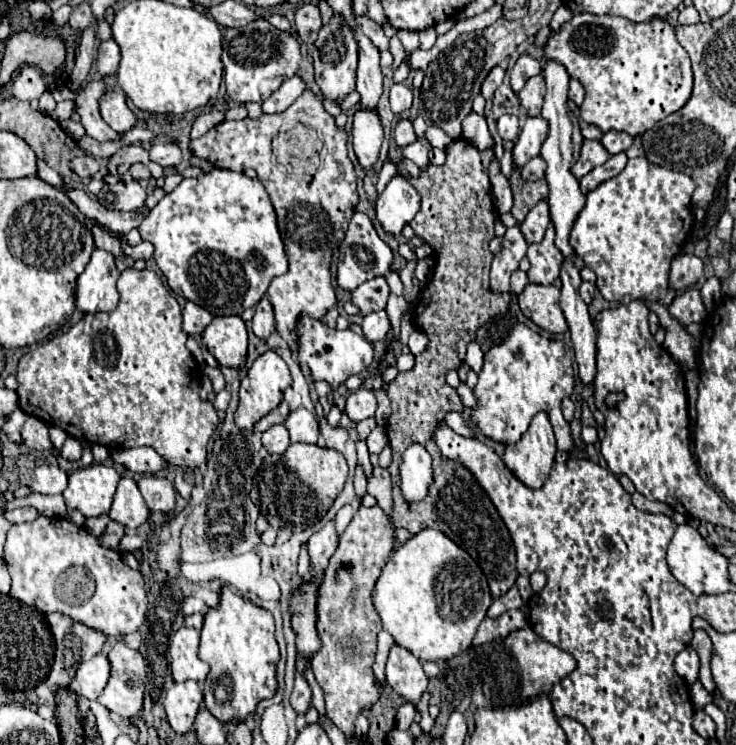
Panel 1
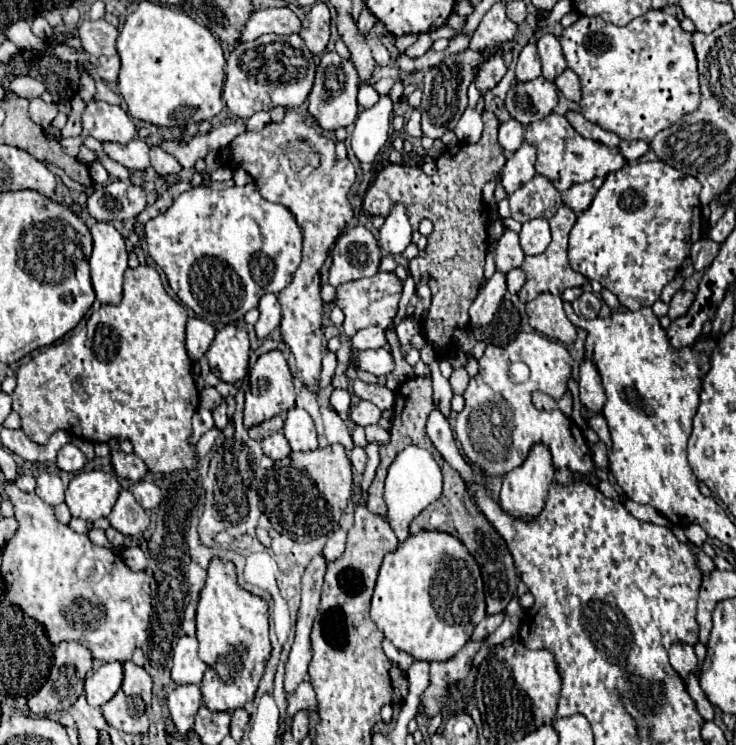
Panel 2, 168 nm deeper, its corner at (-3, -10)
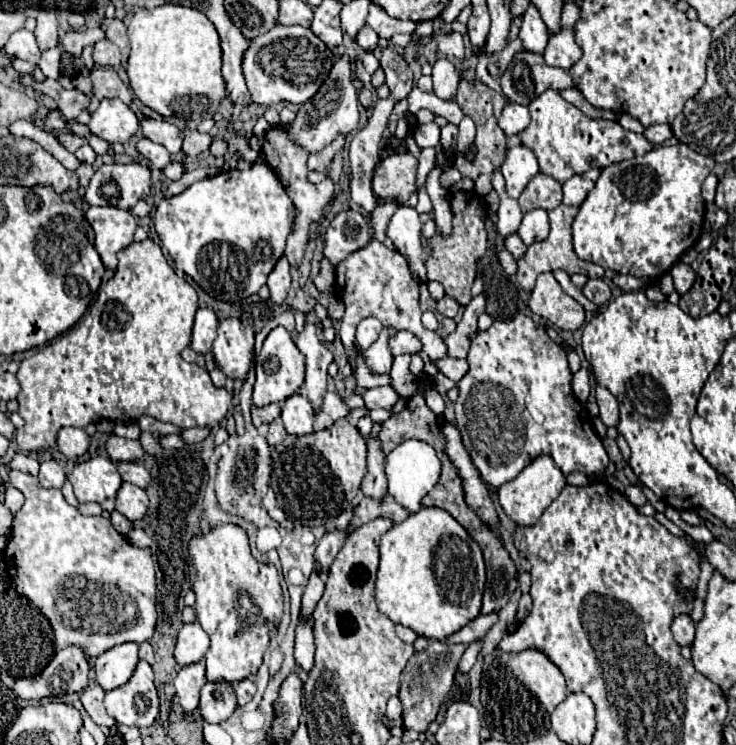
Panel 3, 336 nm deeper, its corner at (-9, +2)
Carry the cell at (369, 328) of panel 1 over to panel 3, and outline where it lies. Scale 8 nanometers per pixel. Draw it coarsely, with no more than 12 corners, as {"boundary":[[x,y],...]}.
{"boundary":[[364,318],[356,328],[356,346],[366,350],[376,342],[382,324]]}

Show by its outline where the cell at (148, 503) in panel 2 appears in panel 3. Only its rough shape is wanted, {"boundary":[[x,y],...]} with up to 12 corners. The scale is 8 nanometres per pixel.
{"boundary":[[118,462],[124,482],[148,488],[148,470],[138,462]]}

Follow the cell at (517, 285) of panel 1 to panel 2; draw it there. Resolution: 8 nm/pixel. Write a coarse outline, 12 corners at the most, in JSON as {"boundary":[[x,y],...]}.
{"boundary":[[520,268],[508,272],[508,292],[518,294],[526,282]]}

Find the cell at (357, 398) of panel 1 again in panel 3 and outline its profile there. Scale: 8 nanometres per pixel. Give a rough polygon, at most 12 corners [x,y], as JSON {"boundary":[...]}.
{"boundary":[[392,386],[370,388],[364,394],[366,408],[392,408],[398,392]]}

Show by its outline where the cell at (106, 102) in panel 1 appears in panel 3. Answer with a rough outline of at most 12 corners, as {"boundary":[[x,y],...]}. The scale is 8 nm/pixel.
{"boundary":[[118,98],[102,100],[88,126],[108,144],[140,128]]}

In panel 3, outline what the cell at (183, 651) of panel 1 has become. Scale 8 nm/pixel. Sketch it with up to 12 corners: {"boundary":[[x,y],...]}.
{"boundary":[[198,620],[178,632],[174,658],[180,666],[200,662],[210,646]]}

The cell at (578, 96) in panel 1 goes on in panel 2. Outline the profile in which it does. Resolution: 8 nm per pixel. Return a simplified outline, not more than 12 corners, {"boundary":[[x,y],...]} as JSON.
{"boundary":[[572,70],[556,78],[570,102],[580,102],[580,78]]}

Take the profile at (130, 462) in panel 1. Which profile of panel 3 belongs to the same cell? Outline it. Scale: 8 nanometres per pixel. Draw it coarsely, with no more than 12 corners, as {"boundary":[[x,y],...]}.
{"boundary":[[116,434],[106,440],[114,462],[140,460],[144,448],[138,440]]}

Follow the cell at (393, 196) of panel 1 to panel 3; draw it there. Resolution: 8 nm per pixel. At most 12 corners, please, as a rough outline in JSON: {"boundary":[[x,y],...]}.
{"boundary":[[398,208],[388,238],[406,256],[414,280],[426,282],[422,222]]}

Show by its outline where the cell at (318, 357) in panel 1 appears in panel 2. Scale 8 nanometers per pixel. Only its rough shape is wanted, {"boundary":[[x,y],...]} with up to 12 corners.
{"boundary":[[384,348],[354,352],[354,370],[388,374],[394,368],[392,354]]}

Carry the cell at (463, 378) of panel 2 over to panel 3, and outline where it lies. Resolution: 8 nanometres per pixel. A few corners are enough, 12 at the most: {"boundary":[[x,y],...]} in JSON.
{"boundary":[[456,358],[436,362],[442,374],[458,382],[468,372],[468,362]]}

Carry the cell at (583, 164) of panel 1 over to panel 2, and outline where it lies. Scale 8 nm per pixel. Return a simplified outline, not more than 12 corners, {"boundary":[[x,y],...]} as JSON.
{"boundary":[[554,112],[526,126],[536,172],[560,192],[616,172],[618,148]]}

